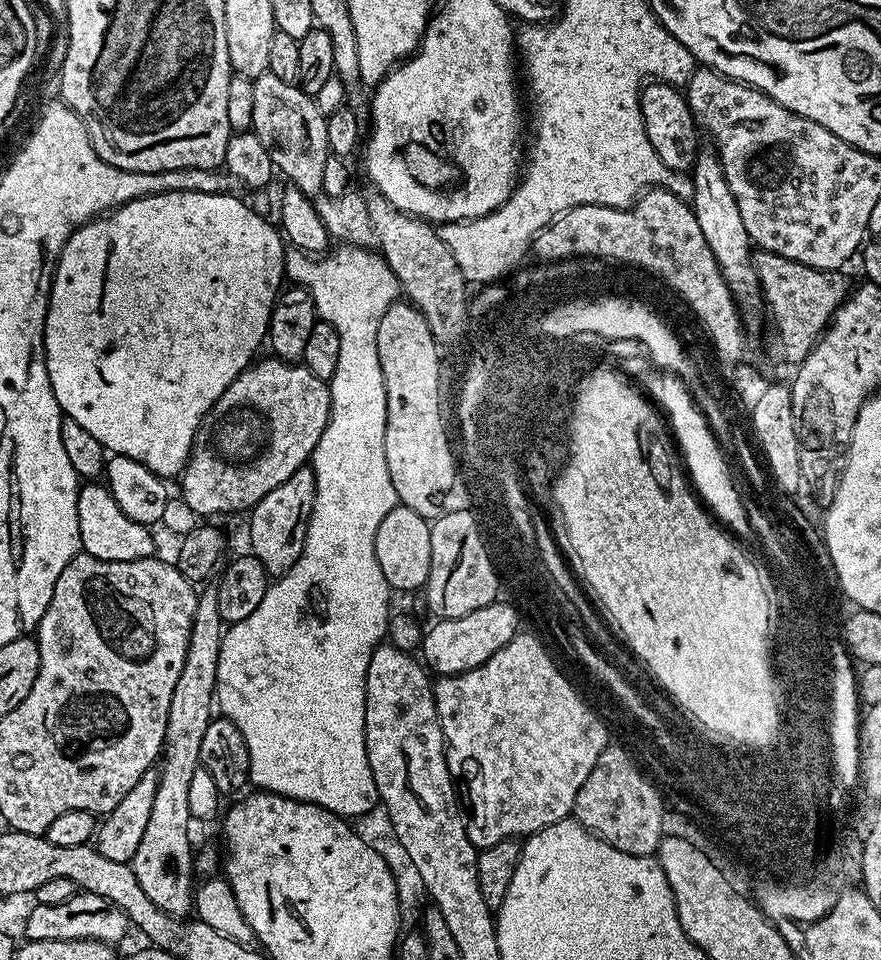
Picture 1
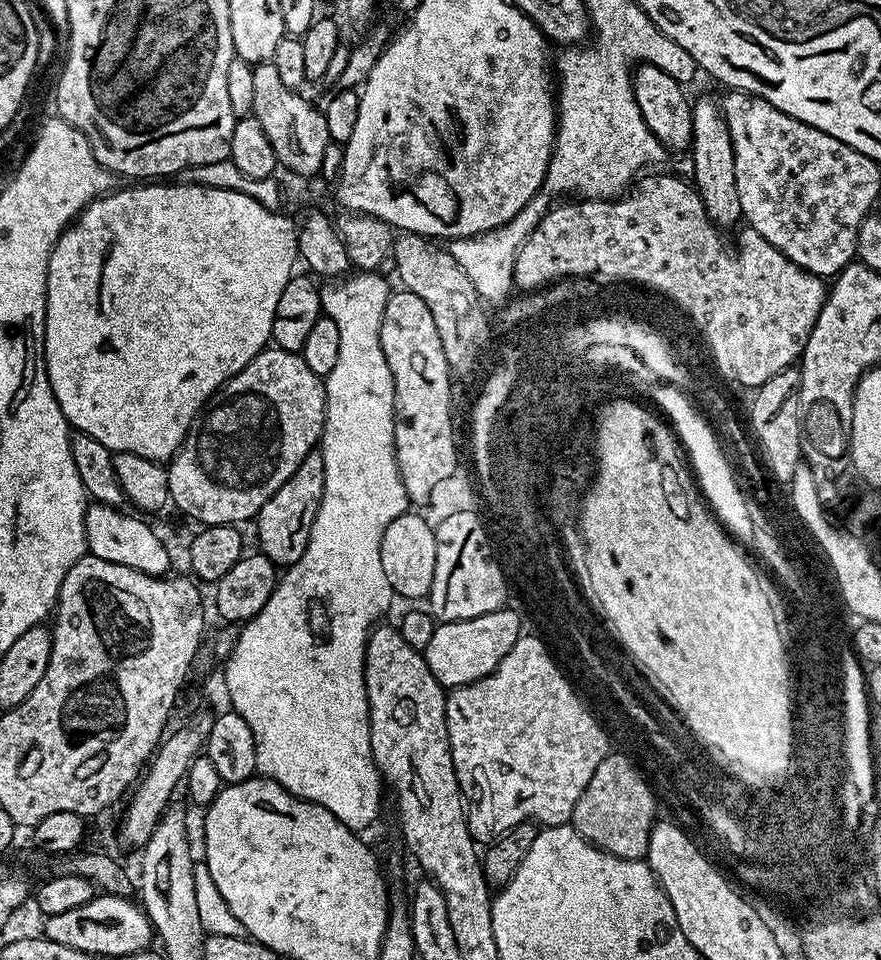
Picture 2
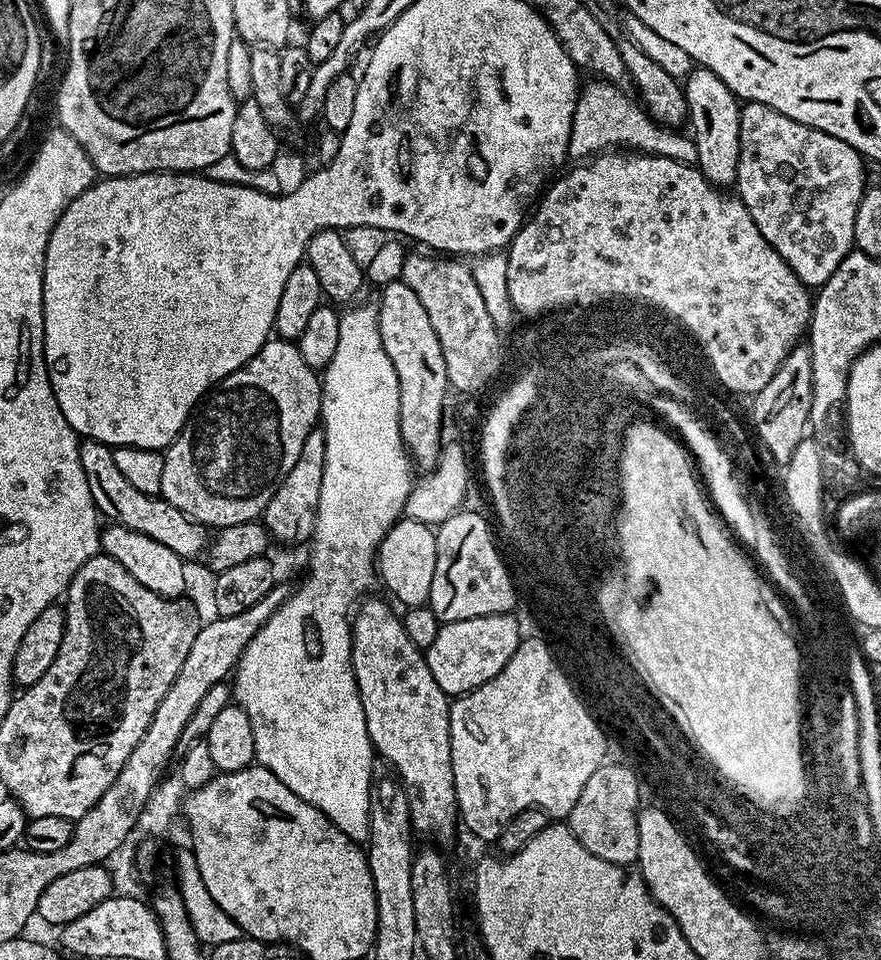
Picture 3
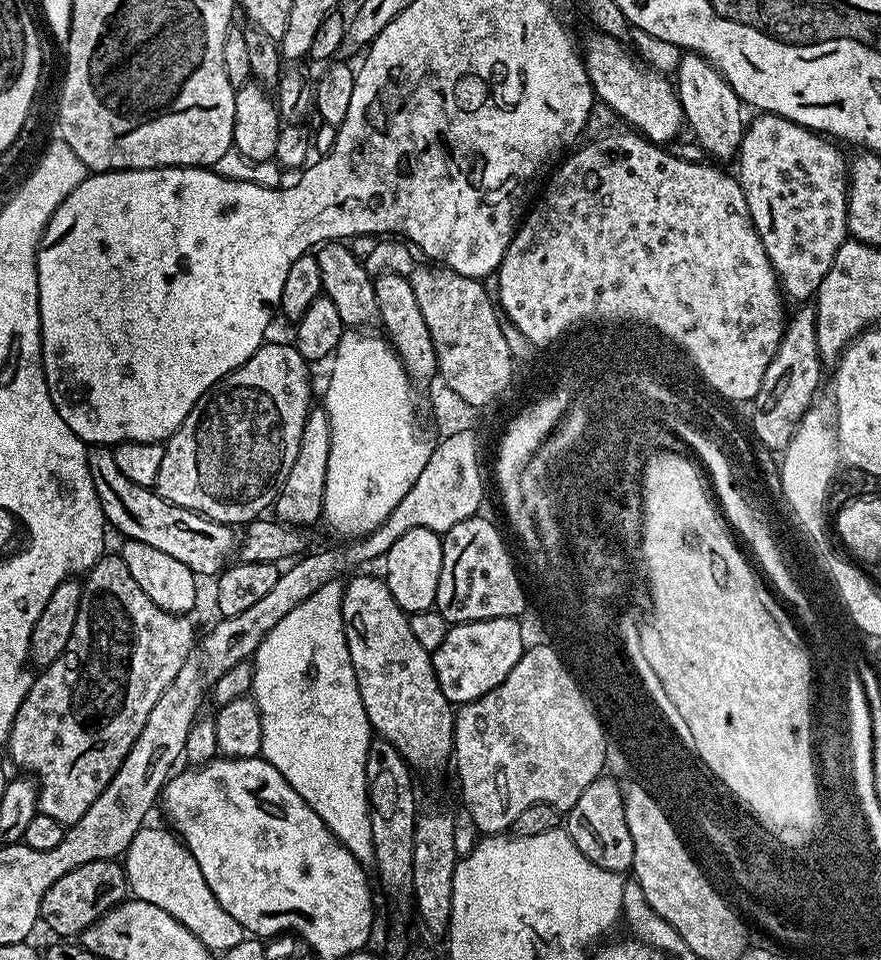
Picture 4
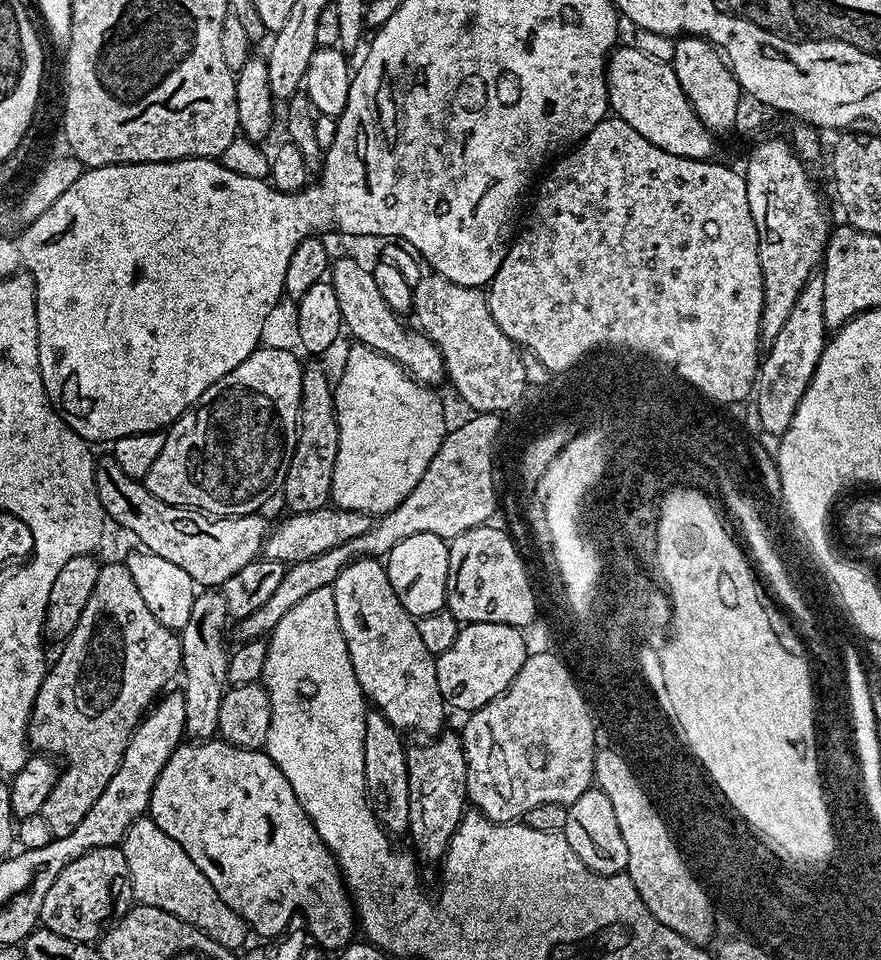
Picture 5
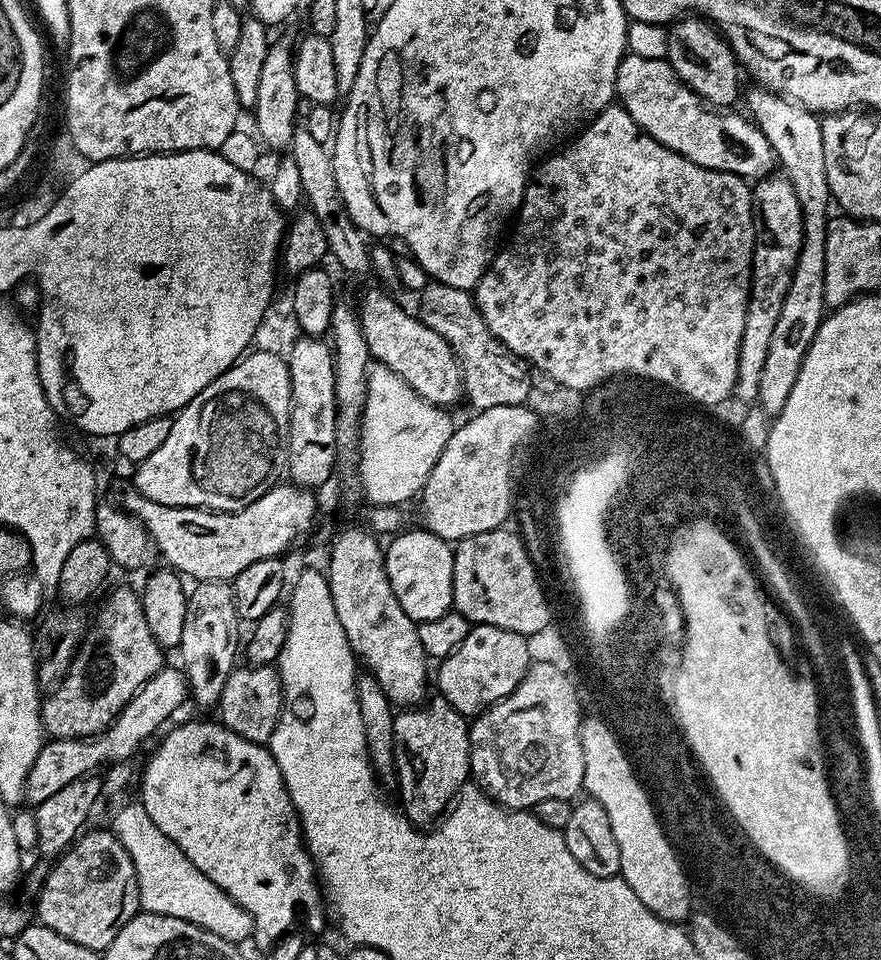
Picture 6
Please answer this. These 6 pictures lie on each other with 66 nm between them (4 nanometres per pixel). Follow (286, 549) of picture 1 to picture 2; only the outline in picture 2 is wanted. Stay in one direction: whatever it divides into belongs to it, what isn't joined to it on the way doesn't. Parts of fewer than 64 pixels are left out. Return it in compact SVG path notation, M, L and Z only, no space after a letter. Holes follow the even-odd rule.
M313 450L302 458L298 470L274 490L272 497L262 506L262 510L254 518L256 536L260 539L259 551L263 552L270 562L277 566L291 566L302 558L308 545L310 530L314 518L318 514L318 506L322 502L324 483L326 482L326 468L324 456L319 450Z

